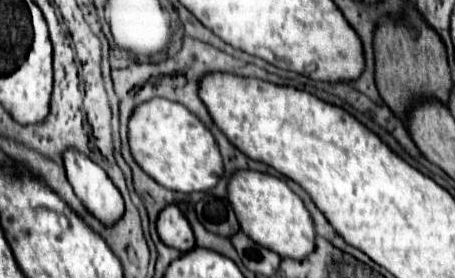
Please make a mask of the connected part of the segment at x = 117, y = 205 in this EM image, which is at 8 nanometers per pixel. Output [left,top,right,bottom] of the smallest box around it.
[63,148,123,222]

